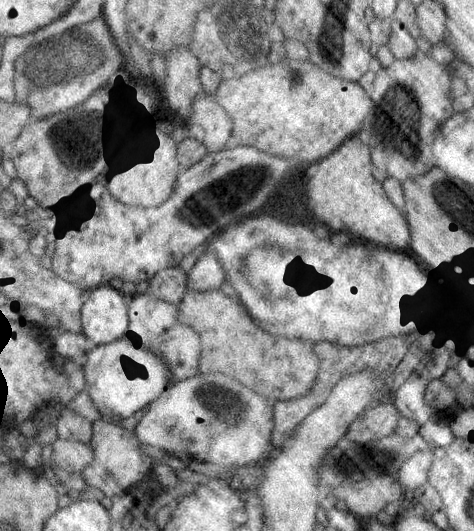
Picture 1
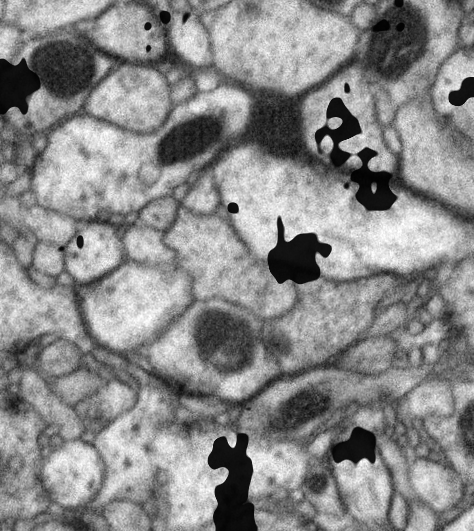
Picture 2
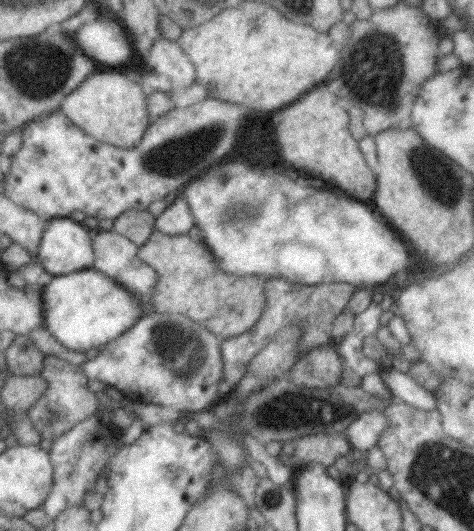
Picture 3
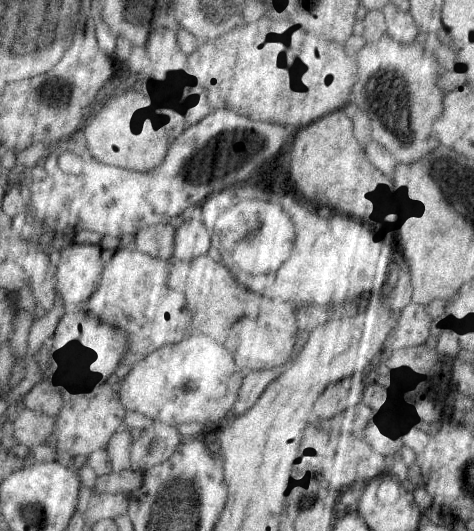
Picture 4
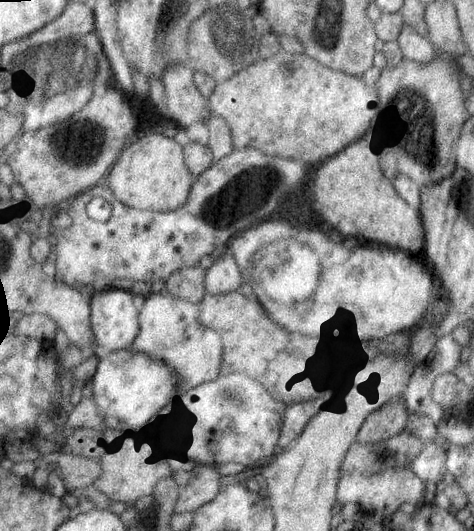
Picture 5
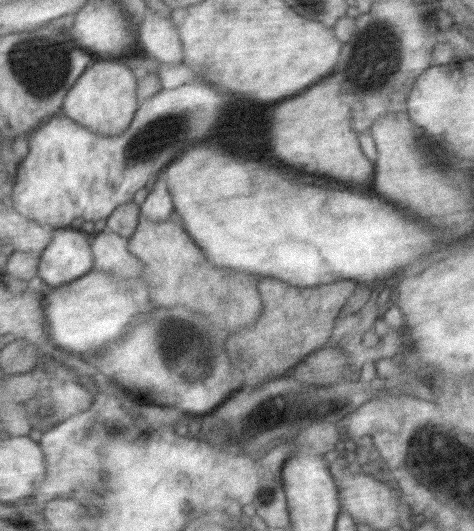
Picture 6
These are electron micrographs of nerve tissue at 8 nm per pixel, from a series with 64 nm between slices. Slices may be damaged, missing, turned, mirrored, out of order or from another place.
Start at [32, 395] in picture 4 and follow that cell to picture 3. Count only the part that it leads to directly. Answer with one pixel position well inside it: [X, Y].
[23, 356]

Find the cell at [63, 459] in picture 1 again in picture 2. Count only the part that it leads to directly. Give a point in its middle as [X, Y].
[73, 388]

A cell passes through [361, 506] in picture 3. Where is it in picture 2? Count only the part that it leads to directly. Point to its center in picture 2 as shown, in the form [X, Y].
[440, 486]

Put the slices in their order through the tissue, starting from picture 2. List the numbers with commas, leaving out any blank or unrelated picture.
2, 6, 3, 1, 5, 4

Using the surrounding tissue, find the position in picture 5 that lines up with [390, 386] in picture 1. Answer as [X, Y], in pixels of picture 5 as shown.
[401, 381]

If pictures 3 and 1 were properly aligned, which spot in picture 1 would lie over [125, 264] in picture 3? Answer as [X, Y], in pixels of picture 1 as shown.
[164, 326]

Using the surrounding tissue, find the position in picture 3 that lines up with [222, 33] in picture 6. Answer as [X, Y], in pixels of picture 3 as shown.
[227, 50]

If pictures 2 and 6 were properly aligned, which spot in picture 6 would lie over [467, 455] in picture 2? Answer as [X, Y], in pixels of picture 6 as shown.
[415, 476]

